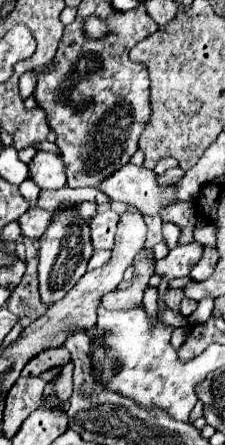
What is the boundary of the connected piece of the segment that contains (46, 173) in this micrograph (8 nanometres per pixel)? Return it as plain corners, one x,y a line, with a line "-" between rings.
38,151
32,157
32,161
28,163
28,173
40,189
60,189
66,185
62,159
48,151

